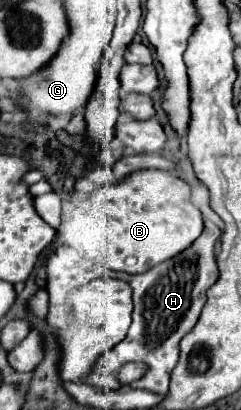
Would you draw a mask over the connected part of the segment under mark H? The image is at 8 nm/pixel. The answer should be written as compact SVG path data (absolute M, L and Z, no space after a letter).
M206 220L202 236L188 250L180 252L168 262L136 276L128 276L124 272L112 272L114 278L128 282L130 288L134 290L132 326L128 330L128 336L118 346L114 346L112 350L104 352L98 358L98 362L82 382L98 386L102 390L118 390L116 374L120 366L130 360L132 362L136 360L148 364L148 374L132 382L132 388L152 390L154 394L166 394L170 374L178 362L178 352L180 352L178 342L198 322L202 306L206 304L206 290L218 280L218 266L214 260L214 246L218 236L220 228L214 226L210 220Z

